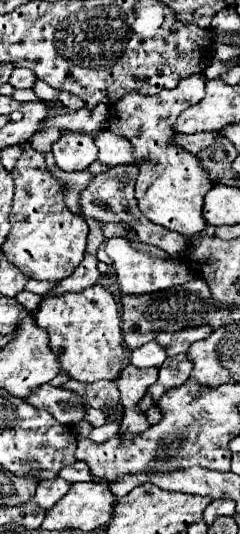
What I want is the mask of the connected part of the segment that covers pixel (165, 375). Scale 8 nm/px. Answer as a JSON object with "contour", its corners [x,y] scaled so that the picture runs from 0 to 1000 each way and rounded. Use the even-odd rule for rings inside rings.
{"contour":[[[775,663],[692,670],[683,682],[667,685],[658,712],[617,727],[617,742],[642,749],[642,757],[658,757],[658,749],[675,745],[675,738],[692,730],[708,730],[708,727],[758,723],[783,712],[792,697],[800,697],[800,682],[783,678]]]}

